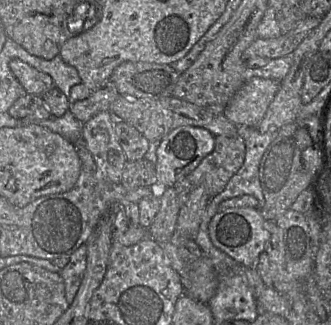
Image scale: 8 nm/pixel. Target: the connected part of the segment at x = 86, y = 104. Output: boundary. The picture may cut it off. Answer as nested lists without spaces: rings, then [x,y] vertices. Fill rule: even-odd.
[[[110,80],[97,89],[89,89],[80,83],[70,90],[68,111],[78,121],[85,123],[96,114],[109,111],[110,105],[118,97],[116,86]]]

